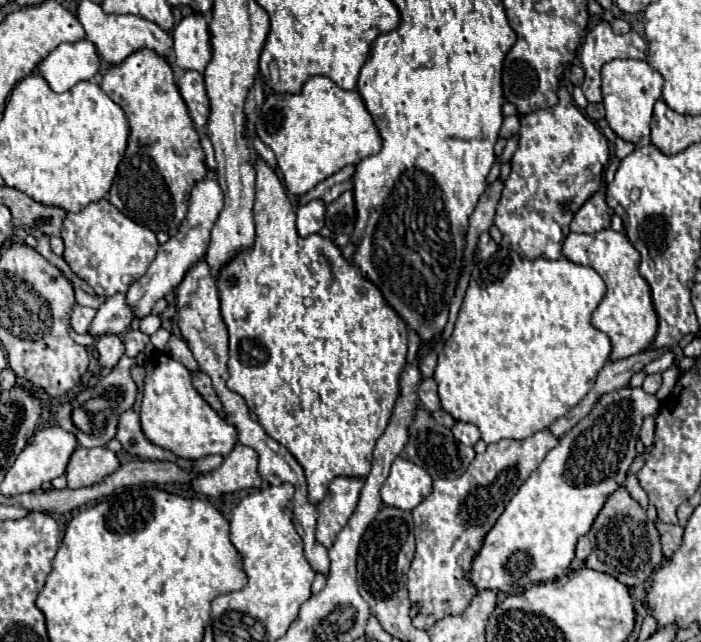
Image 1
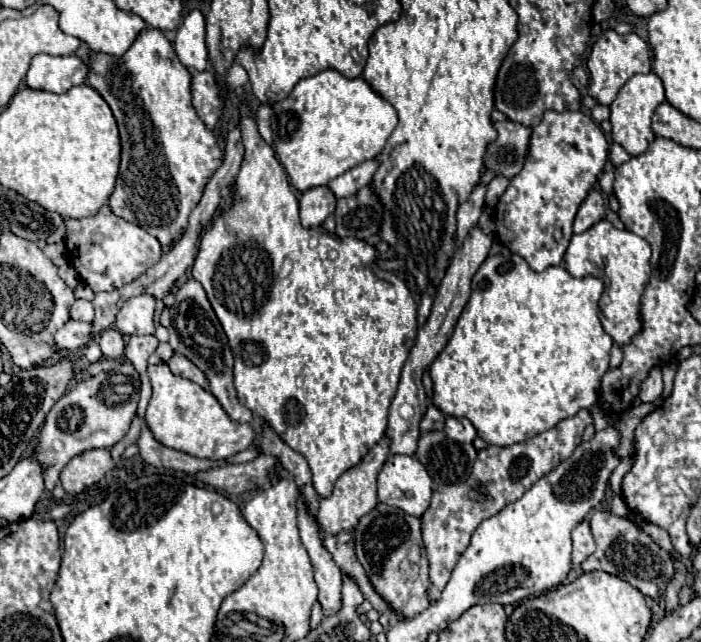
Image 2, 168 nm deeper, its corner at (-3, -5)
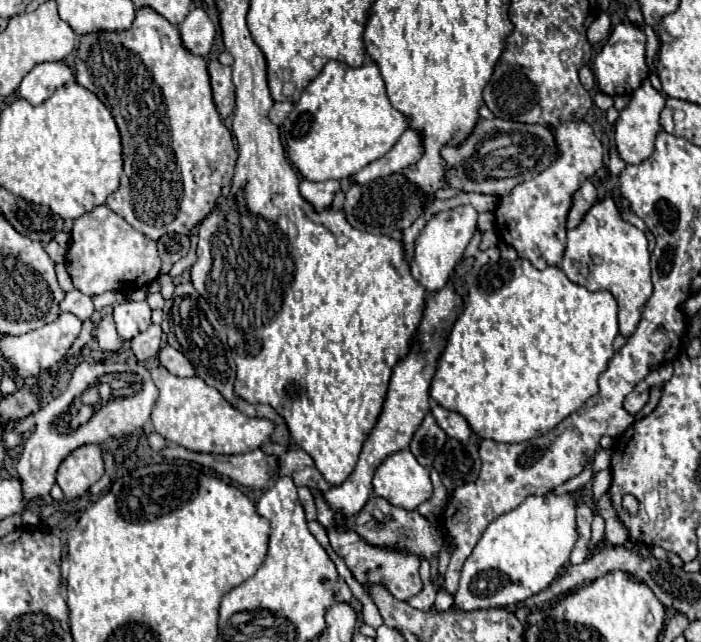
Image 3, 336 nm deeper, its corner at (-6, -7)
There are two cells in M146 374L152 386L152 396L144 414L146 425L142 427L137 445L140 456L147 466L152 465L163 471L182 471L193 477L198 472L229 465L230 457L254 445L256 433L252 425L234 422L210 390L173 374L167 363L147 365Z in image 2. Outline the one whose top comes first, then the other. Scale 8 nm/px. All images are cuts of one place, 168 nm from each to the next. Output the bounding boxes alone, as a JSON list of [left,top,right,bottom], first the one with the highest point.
[[144,363,256,460],[137,425,229,477]]

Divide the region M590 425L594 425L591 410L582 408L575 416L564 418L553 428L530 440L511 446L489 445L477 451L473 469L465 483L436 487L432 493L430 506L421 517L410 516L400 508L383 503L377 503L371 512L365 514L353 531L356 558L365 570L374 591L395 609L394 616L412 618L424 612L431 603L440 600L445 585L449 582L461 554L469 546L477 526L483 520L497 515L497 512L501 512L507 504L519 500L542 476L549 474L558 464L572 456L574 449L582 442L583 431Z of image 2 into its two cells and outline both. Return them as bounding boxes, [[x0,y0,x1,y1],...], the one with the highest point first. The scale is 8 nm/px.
[[420,408,594,603],[355,503,429,618]]

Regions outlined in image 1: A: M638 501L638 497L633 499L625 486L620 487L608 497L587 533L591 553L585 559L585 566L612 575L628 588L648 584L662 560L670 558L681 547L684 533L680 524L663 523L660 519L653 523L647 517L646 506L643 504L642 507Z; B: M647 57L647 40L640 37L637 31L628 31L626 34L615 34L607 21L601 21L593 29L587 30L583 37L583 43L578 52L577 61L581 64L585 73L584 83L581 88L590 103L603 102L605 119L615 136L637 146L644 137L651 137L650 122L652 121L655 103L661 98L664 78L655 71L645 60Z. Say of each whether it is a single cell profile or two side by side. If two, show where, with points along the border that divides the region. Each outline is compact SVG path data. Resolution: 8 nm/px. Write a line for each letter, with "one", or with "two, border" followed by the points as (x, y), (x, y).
A: two, border (655, 523), (661, 552), (664, 557)
B: two, border (644, 60), (640, 58), (618, 57), (608, 60), (600, 69), (600, 92), (603, 101)

